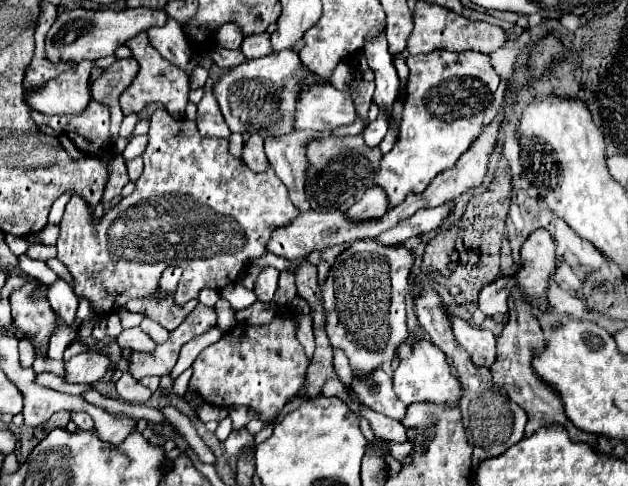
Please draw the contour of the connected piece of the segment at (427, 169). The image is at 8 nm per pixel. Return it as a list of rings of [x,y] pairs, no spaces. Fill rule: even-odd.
[[[432,51],[428,55],[408,57],[410,79],[404,95],[404,113],[396,147],[382,157],[376,185],[388,193],[390,207],[404,201],[406,193],[422,193],[428,183],[464,155],[474,137],[480,135],[486,111],[494,105],[494,93],[500,75],[494,71],[490,57],[478,51]]]

